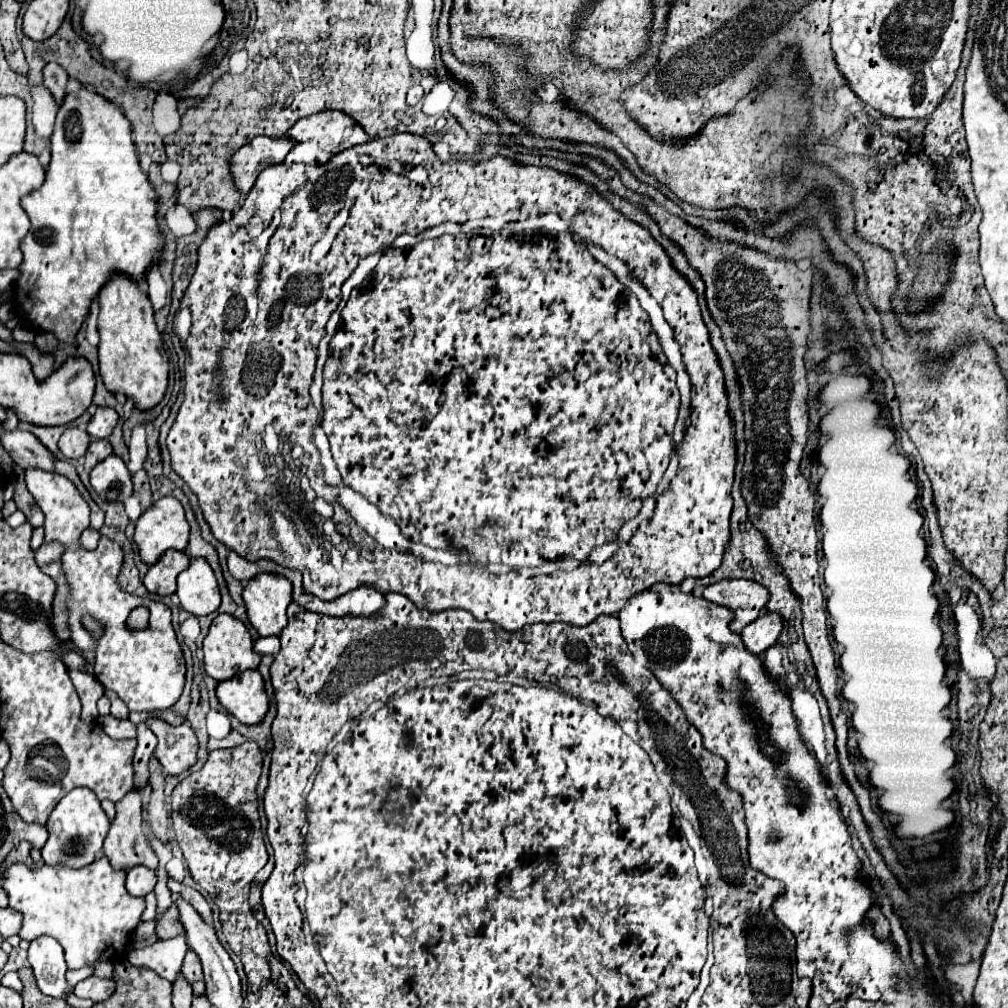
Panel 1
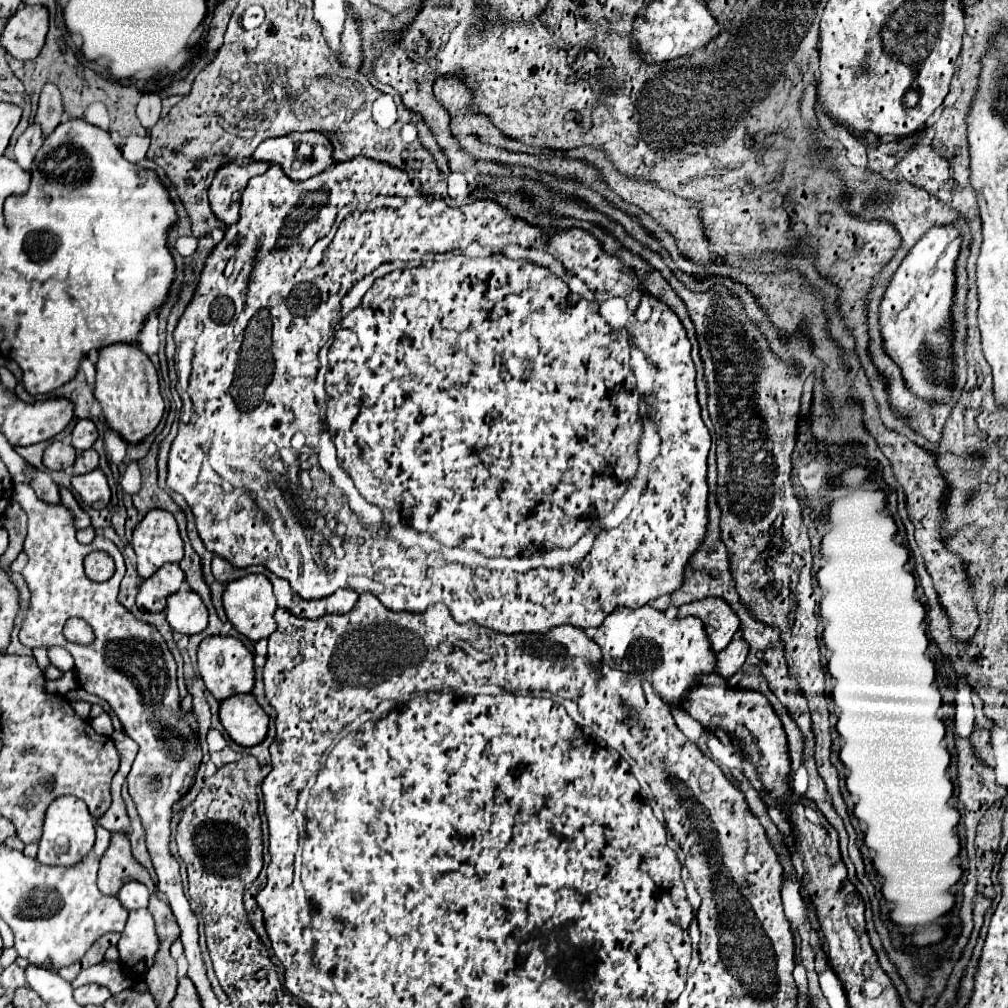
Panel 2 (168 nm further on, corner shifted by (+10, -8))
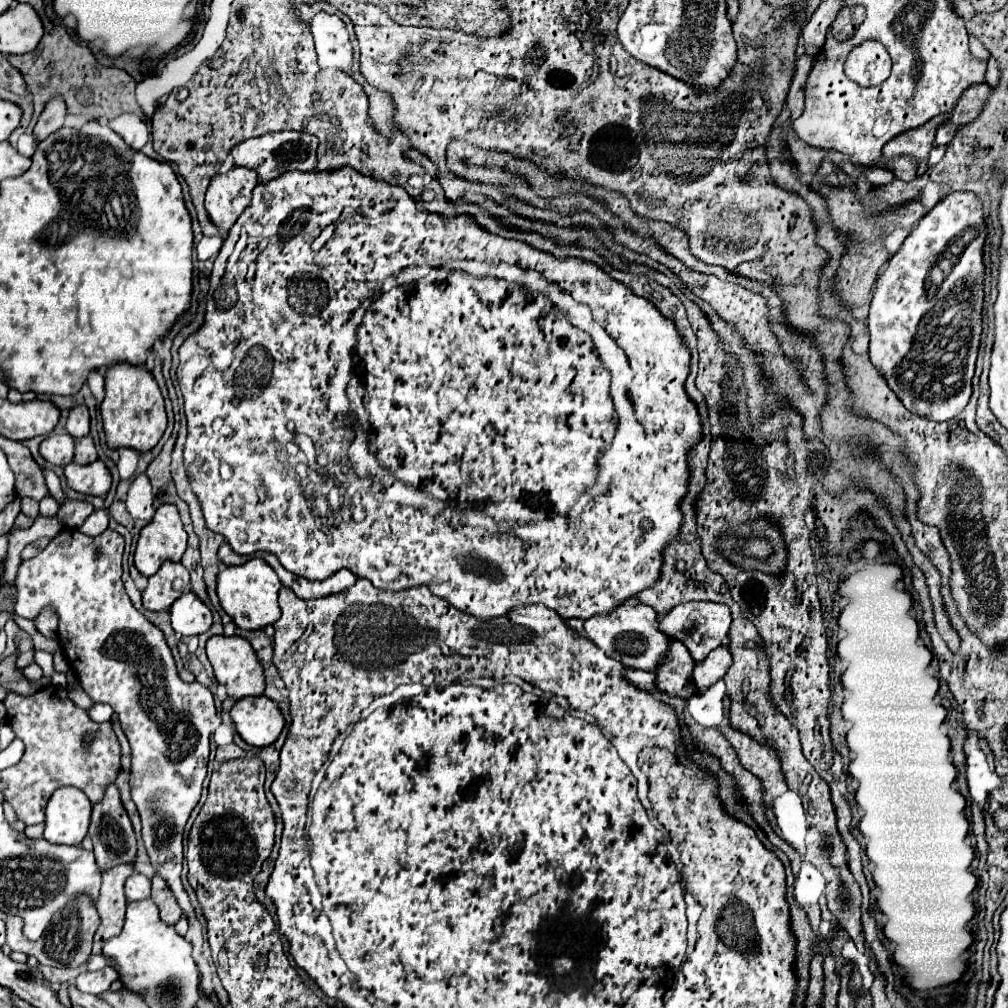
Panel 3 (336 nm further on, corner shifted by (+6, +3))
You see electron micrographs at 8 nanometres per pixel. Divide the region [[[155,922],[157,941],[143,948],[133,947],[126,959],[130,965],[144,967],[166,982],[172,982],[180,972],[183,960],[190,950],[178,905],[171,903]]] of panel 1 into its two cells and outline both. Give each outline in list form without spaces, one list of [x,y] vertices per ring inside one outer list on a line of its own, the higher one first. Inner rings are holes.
[[[171,903],[166,911],[161,912],[155,920],[157,940],[167,941],[179,935],[186,934],[180,920],[180,912],[176,903]]]
[[[186,934],[167,941],[157,940],[143,948],[132,948],[126,959],[130,965],[144,967],[159,975],[166,982],[172,982],[182,968],[186,954],[190,950]]]

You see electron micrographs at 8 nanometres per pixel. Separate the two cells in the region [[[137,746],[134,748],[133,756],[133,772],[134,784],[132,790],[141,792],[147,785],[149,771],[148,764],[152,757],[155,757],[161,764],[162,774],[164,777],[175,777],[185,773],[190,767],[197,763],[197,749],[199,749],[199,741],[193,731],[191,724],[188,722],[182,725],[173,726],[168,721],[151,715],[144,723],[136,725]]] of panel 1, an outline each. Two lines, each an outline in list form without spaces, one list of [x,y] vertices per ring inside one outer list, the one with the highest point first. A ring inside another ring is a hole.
[[[151,715],[144,726],[157,737],[152,757],[161,764],[164,777],[181,775],[197,763],[199,741],[190,723],[174,727],[168,721]]]
[[[144,723],[136,725],[136,740],[137,746],[134,748],[133,756],[133,772],[134,772],[134,784],[132,790],[141,792],[147,785],[149,771],[148,764],[152,756],[154,748],[157,744],[157,737]]]

